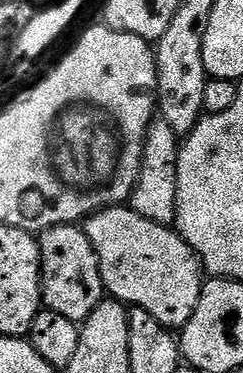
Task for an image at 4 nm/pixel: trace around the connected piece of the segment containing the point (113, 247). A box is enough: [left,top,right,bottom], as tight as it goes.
[83,205,203,329]

